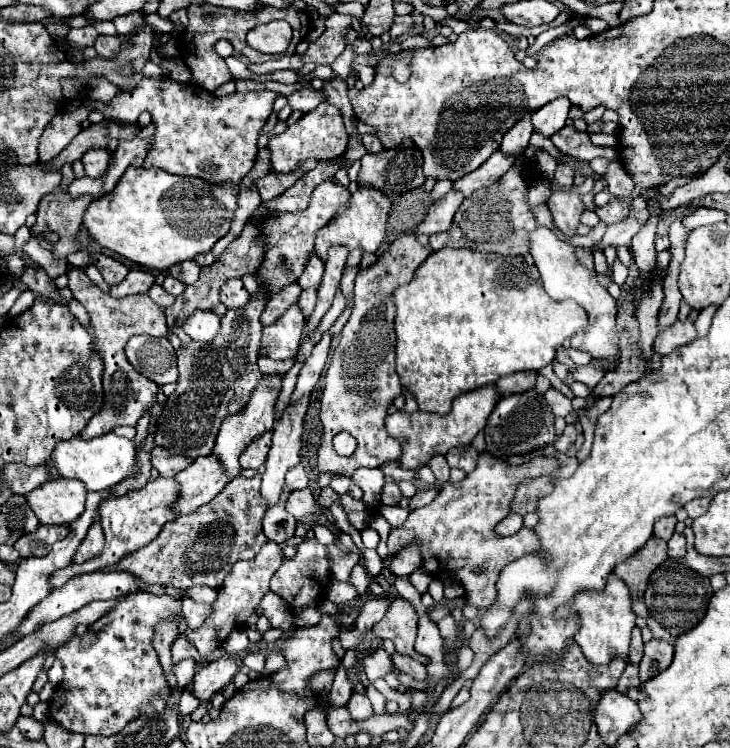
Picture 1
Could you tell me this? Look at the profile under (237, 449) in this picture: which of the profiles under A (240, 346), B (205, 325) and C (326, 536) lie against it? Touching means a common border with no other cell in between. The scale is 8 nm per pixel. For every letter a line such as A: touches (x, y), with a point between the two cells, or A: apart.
A: touches (234, 414)
B: apart
C: apart

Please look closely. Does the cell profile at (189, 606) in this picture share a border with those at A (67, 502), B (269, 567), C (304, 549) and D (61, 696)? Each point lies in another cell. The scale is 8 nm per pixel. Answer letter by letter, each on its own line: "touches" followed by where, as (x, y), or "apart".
A: apart
B: touches (203, 621)
C: apart
D: touches (181, 608)

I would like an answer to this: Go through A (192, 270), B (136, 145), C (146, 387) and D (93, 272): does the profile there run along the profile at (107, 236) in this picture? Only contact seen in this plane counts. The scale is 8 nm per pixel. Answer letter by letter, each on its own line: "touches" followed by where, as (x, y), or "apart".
A: touches (179, 261)
B: touches (120, 178)
C: apart
D: apart

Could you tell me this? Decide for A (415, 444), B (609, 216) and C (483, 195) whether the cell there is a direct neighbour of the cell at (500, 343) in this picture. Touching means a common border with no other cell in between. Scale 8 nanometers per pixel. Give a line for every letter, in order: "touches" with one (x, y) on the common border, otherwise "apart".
A: touches (454, 400)
B: apart
C: touches (476, 250)

